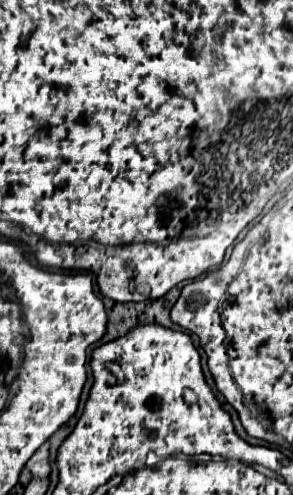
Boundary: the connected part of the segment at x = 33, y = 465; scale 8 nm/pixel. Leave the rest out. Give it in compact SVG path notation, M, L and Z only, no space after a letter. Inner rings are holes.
M43 443L35 451L35 455L27 461L25 469L37 479L45 479L51 473L51 467L49 467L49 443Z

